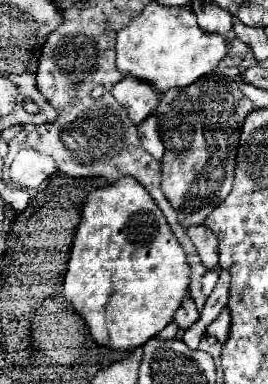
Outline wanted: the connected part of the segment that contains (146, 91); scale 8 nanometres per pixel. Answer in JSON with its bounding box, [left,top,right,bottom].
[113,76,161,124]

